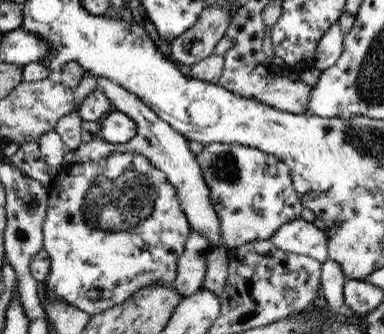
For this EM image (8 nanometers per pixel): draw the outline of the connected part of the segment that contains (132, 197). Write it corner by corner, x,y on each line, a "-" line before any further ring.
108,148
108,151
111,150
112,156
106,156
102,160
88,160
82,164
61,166
60,170
57,170
55,179
48,186
49,205
43,222
43,250
47,253
51,263
47,281
49,295
75,306
90,316
99,314
112,305
124,303
124,300
131,298
138,290
146,286
153,286
154,284
172,285
177,276
178,260
184,253
186,239
188,239
191,231
189,222
176,196
176,189
167,179
165,172
156,168
144,154
117,152
115,148

